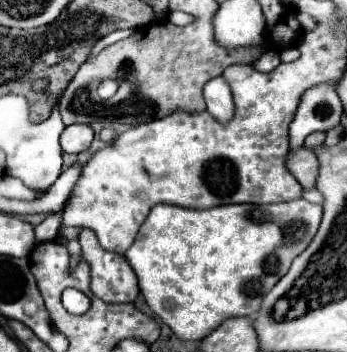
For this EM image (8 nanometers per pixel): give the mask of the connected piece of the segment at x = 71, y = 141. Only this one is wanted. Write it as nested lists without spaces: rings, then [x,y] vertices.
[[[69,125],[61,133],[61,147],[67,153],[81,153],[89,149],[93,141],[93,129],[89,125]]]

